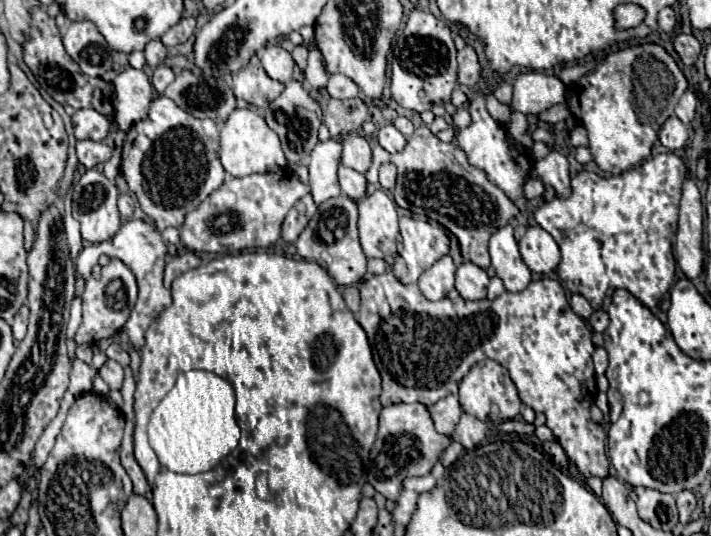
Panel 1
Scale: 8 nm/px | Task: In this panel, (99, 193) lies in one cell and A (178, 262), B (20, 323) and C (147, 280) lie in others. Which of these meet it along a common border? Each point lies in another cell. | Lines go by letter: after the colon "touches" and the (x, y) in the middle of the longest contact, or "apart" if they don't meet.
A: apart
B: apart
C: touches (106, 238)

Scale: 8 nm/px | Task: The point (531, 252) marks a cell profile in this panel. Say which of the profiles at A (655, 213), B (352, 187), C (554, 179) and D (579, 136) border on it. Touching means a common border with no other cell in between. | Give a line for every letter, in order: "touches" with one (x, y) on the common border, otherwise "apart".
A: touches (555, 242)
B: apart
C: apart
D: apart

